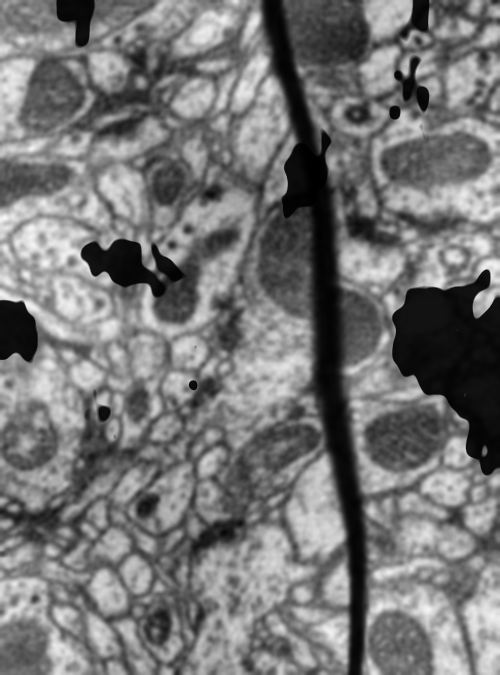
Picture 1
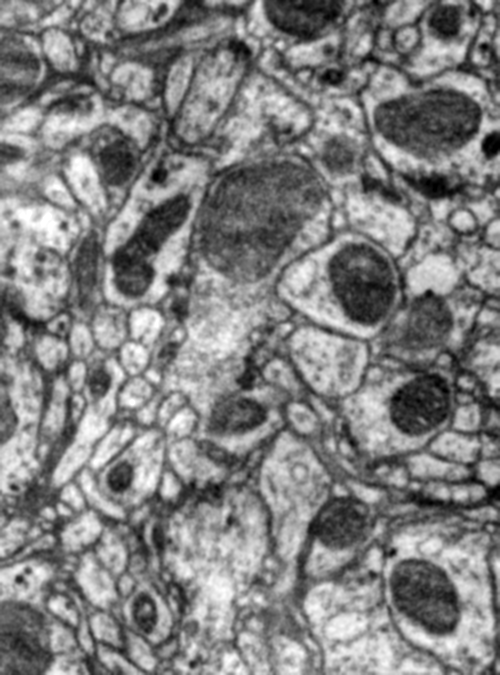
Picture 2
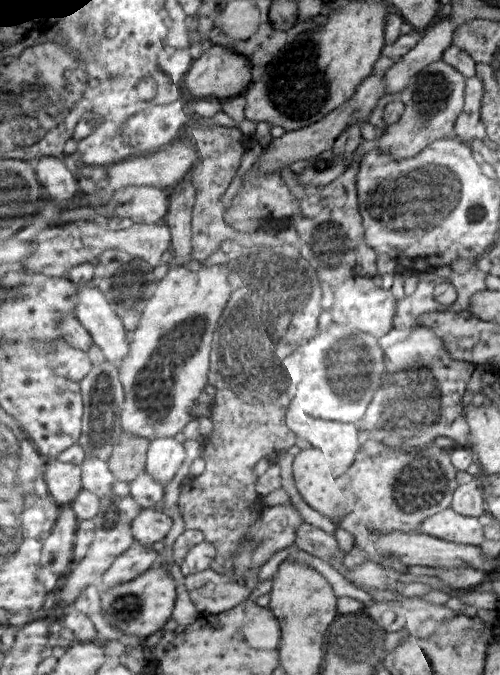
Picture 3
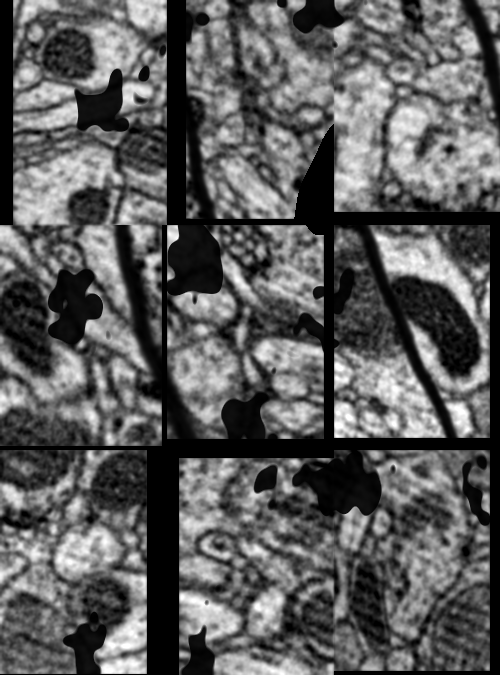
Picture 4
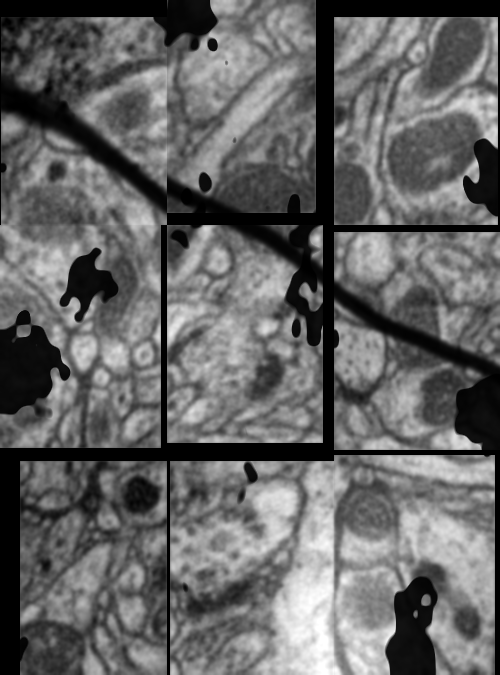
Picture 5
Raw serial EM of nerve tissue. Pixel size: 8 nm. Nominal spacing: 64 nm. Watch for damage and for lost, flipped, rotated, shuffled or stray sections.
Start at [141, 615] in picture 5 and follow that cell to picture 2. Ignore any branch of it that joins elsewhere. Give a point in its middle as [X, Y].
[95, 583]

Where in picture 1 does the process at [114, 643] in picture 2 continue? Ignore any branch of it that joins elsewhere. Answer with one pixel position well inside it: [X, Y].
[103, 639]

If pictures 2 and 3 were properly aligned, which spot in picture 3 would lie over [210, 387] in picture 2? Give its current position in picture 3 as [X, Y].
[223, 520]

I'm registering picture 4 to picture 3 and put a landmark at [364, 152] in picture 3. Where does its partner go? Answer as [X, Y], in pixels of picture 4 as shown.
[96, 383]

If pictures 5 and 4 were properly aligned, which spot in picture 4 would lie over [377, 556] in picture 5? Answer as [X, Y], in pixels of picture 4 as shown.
[140, 187]

